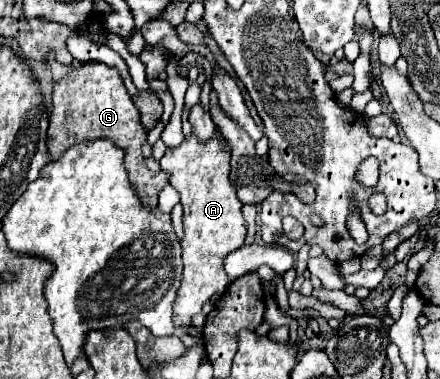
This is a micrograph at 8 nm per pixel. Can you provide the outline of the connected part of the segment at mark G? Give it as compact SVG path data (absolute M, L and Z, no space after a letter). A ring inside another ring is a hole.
M83 62L75 64L67 72L67 76L55 80L53 84L53 110L49 116L49 156L51 160L57 160L69 146L97 138L109 138L125 150L125 166L129 170L131 186L147 206L155 206L161 188L167 184L167 172L163 172L151 156L151 146L147 142L147 132L141 124L139 110L127 94L117 68L99 62Z

